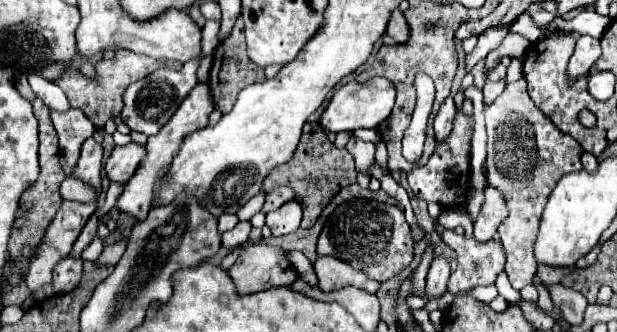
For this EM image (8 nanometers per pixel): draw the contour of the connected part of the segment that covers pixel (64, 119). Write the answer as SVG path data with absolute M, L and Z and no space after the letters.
M69 108L65 112L51 110L51 120L53 120L53 126L59 134L61 168L65 170L65 174L69 174L79 160L79 152L81 152L83 142L89 136L93 136L95 126L81 110L75 110L75 108Z

